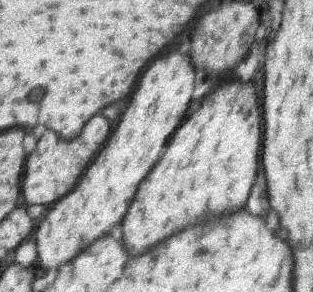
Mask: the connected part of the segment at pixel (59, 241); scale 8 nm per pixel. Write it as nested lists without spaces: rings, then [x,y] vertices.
[[[170,51],[156,59],[148,71],[140,79],[140,89],[134,91],[130,105],[126,113],[122,115],[122,121],[116,124],[108,145],[96,156],[95,162],[88,167],[84,179],[80,180],[79,186],[68,195],[68,199],[60,199],[60,203],[54,205],[54,209],[48,211],[48,215],[36,229],[37,260],[36,264],[45,271],[58,271],[60,266],[71,262],[76,255],[82,254],[88,246],[96,240],[104,238],[104,235],[114,232],[127,216],[127,210],[134,199],[140,182],[148,175],[148,172],[156,165],[163,155],[164,149],[171,139],[171,135],[183,122],[188,111],[188,105],[194,93],[194,67],[190,63],[188,55],[180,55],[178,51]]]

